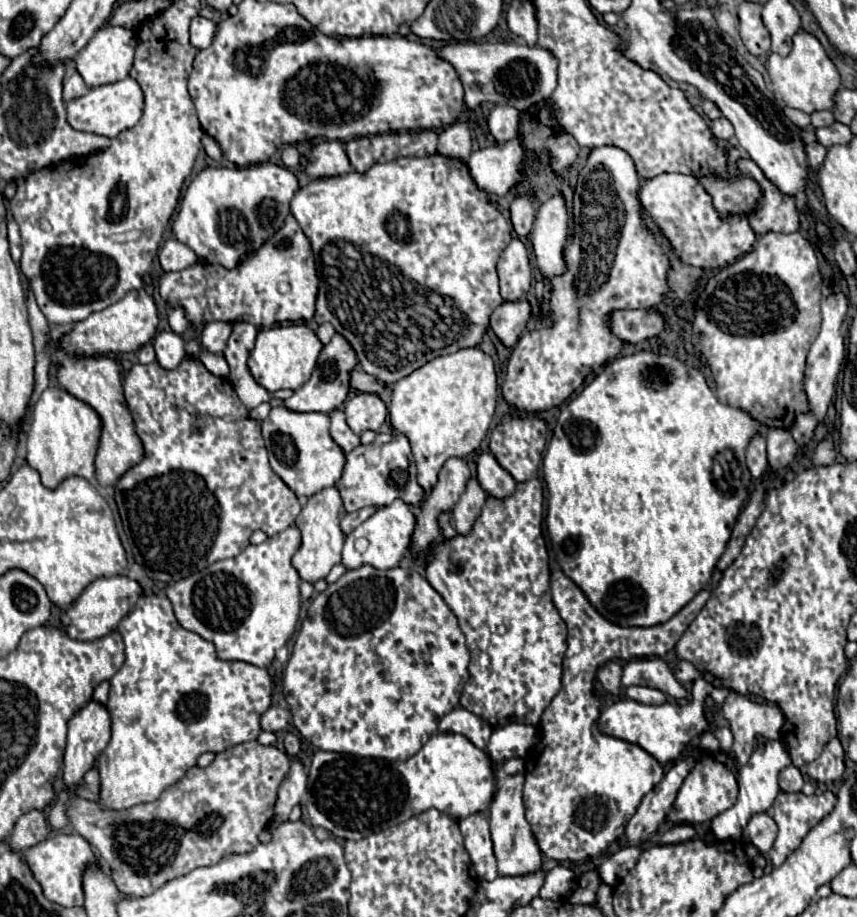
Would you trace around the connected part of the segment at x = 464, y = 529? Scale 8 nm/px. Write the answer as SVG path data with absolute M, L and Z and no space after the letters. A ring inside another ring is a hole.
M469 480L465 494L461 496L461 500L455 506L453 512L453 520L455 520L455 528L461 536L467 536L475 524L475 520L481 514L481 508L485 506L487 494L481 490L477 480Z

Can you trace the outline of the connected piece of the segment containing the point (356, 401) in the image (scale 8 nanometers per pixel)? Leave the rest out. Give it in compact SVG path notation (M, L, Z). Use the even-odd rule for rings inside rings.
M361 392L345 402L347 424L355 434L361 434L365 430L379 432L379 428L387 420L387 414L387 404L379 394Z

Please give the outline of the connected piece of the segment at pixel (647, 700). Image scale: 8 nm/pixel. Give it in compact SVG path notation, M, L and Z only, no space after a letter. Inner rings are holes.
M629 686L625 692L631 700L641 702L641 704L661 704L667 700L667 696L661 690L647 688L647 686Z

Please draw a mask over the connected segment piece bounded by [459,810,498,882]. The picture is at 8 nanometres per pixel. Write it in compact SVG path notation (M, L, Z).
M475 812L459 820L461 834L465 838L465 848L481 880L495 880L498 877L497 861L493 852L487 814Z

